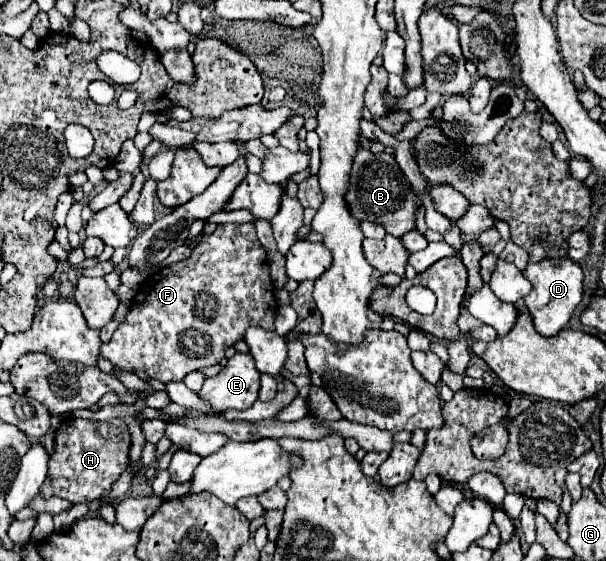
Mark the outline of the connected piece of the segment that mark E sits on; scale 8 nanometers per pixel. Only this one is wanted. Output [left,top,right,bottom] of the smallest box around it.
[199,353,261,411]

